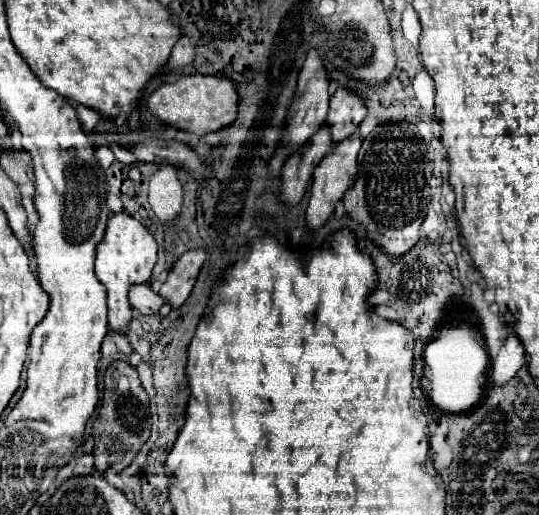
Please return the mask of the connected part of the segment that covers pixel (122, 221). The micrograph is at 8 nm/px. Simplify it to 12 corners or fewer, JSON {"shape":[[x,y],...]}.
{"shape":[[111,214],[95,270],[107,288],[109,328],[131,320],[127,292],[157,262],[151,232]]}

